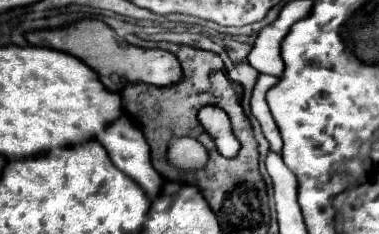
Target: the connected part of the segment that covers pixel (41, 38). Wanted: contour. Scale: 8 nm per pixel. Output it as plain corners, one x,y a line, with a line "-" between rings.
81,20
69,28
61,30
39,30
39,32
29,32
25,36
29,44
33,46
47,46
51,50
67,52
81,62
85,62
89,68
93,68
99,76
101,82
111,90
111,92
121,92
125,84
131,82
141,82
141,84
153,84
153,86
171,86
173,82
181,82
183,70
179,60
159,48
137,48
127,42
123,42
115,30
111,30
107,24
101,20

